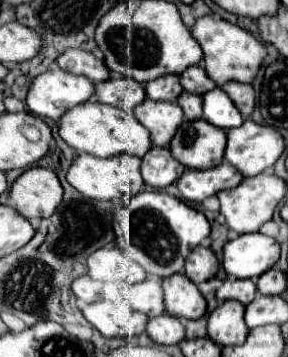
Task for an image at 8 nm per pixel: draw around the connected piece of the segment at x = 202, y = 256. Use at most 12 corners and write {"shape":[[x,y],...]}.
{"shape":[[196,247],[186,263],[186,275],[194,283],[218,273],[212,249]]}

